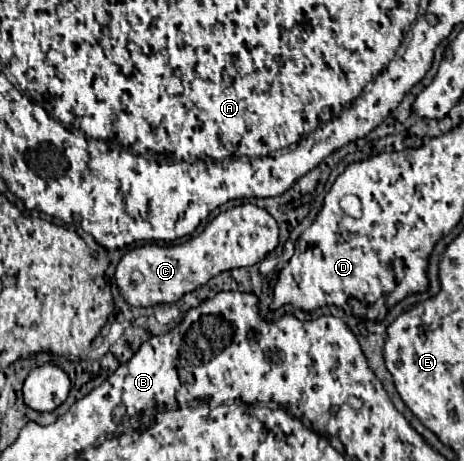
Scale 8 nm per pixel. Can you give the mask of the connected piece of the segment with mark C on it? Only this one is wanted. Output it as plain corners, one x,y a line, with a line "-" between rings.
241,204
221,212
205,226
199,236
191,238
189,242
177,246
147,244
129,250
117,264
115,282
121,296
131,306
173,304
187,292
193,292
209,278
225,270
261,262
269,252
277,248
277,236
279,224
267,210
253,204

